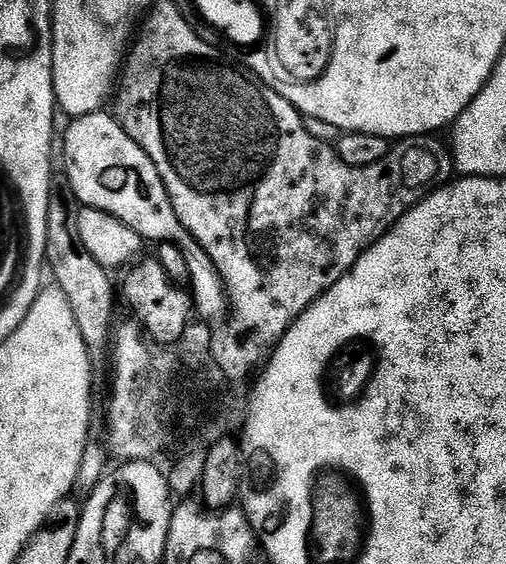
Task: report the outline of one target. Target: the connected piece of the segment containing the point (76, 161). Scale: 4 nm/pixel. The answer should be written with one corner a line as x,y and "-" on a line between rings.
100,110
91,115
71,118
69,123
66,140
63,143
61,140
60,143
60,155
66,158
66,179
70,182
75,197
79,199
79,204
82,207
100,209
124,221
124,225
136,229
136,233
140,233
143,240
158,239
157,241
162,243
175,243
177,239
182,239
184,225
180,225
176,217
166,186
162,184
160,173
156,173
156,165
152,165
148,153
144,153
144,149
140,149
140,145
136,145
136,141
132,141
128,133
124,133
117,118
105,110

